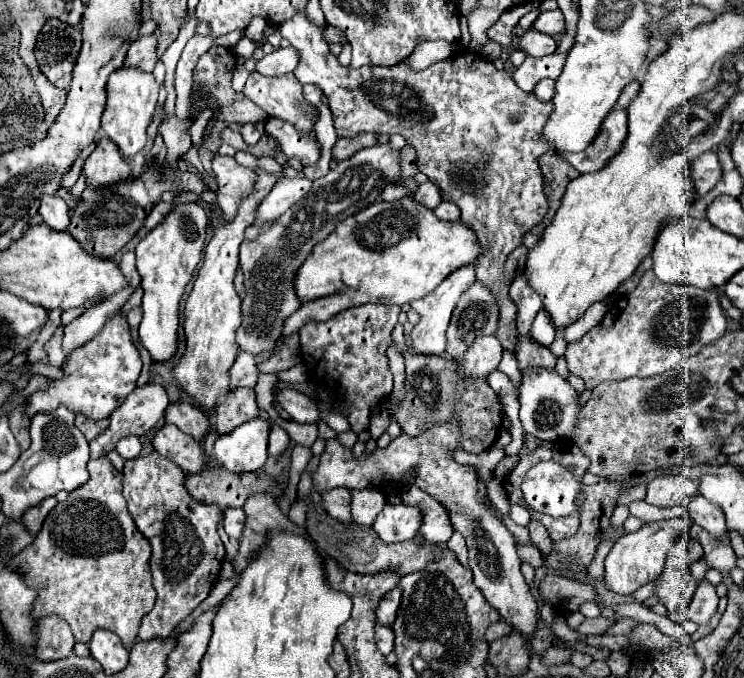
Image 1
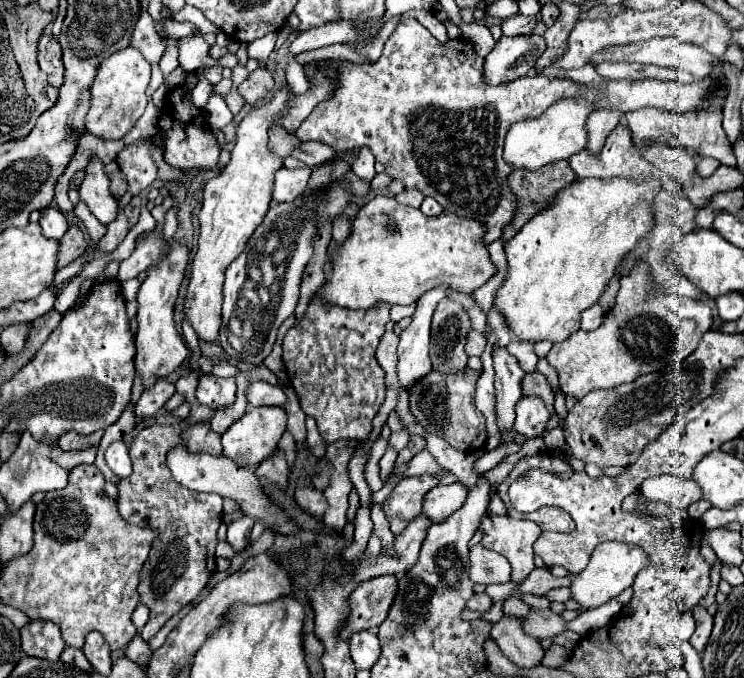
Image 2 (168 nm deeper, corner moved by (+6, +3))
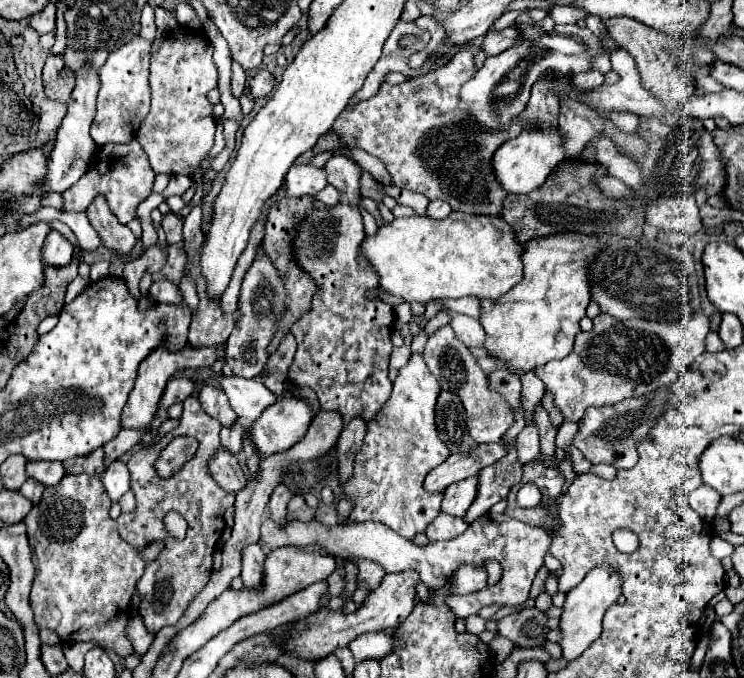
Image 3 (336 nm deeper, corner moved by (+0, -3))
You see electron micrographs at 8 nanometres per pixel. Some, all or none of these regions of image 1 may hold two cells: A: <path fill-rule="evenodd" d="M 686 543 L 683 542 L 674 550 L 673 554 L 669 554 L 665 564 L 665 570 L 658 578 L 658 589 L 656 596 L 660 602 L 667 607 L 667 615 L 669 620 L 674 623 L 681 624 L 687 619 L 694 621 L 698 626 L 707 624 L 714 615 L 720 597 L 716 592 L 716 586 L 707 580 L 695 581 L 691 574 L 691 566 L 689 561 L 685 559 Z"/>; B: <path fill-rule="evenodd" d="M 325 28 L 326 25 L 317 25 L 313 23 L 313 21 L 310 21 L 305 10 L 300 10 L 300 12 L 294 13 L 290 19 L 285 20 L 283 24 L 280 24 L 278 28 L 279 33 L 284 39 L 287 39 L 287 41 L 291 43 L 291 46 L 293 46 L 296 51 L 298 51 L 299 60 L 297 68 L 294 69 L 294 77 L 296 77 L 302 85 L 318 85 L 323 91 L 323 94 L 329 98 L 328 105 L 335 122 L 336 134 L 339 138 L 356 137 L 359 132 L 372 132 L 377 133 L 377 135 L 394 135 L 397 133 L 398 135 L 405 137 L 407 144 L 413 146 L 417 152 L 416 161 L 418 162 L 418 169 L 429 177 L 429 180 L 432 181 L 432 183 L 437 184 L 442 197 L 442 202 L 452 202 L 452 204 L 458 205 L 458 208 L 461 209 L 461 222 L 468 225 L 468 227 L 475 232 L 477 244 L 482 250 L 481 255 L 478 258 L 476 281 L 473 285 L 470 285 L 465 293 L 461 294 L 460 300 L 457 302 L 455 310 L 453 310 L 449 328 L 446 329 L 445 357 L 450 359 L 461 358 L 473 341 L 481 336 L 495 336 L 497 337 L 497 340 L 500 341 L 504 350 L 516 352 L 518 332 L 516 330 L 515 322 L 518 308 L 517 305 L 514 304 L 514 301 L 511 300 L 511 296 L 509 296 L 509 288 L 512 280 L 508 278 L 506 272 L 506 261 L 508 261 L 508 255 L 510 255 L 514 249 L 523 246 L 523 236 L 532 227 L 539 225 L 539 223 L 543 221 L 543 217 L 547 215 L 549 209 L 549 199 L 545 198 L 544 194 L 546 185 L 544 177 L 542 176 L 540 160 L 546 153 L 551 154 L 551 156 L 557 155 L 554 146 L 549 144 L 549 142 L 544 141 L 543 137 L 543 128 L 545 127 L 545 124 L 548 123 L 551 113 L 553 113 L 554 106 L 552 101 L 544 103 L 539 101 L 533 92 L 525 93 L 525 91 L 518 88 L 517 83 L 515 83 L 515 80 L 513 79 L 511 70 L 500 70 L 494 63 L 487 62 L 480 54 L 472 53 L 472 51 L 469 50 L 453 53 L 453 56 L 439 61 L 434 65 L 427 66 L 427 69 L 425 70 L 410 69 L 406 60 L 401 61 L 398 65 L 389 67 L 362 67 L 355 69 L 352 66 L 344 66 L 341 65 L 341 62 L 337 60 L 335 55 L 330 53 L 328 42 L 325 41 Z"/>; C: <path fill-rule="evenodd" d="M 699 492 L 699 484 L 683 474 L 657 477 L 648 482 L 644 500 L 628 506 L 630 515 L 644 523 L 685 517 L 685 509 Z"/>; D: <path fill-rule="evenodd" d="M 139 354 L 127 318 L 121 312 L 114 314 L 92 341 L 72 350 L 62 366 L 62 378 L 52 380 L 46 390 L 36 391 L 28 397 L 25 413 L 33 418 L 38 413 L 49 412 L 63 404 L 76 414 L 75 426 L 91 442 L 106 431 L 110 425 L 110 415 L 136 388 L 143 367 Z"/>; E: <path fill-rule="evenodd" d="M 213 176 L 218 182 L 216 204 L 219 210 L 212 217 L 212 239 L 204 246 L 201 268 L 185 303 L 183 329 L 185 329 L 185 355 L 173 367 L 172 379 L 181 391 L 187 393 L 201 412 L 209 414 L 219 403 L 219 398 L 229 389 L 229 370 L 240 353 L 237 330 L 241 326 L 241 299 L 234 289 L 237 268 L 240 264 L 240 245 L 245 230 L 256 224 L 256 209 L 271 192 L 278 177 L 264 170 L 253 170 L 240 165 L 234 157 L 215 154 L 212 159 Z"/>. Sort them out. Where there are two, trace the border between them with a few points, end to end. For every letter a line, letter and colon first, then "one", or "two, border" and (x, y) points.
A: two, border (700, 581), (687, 605), (688, 618)
B: two, border (476, 280), (480, 280), (492, 292), (498, 303), (499, 319), (495, 335)
C: two, border (643, 500), (659, 507), (673, 505), (682, 505), (684, 507)
D: two, border (75, 413), (82, 412), (95, 420), (103, 417), (108, 418)
E: two, border (256, 170), (253, 189), (238, 204), (236, 214), (222, 223), (219, 209)

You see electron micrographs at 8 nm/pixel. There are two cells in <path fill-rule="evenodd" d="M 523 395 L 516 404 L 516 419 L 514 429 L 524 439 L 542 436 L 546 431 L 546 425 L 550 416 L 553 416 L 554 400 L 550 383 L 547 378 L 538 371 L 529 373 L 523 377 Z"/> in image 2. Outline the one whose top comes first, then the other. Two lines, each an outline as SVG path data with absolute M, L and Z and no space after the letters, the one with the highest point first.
M535 371L525 375L522 381L522 391L525 396L536 396L543 399L547 411L550 411L550 416L556 413L554 410L556 395L553 395L552 387L550 383L547 383L547 378L543 374Z
M522 396L516 404L516 419L514 429L524 439L542 436L550 420L550 411L547 411L543 399L536 396Z

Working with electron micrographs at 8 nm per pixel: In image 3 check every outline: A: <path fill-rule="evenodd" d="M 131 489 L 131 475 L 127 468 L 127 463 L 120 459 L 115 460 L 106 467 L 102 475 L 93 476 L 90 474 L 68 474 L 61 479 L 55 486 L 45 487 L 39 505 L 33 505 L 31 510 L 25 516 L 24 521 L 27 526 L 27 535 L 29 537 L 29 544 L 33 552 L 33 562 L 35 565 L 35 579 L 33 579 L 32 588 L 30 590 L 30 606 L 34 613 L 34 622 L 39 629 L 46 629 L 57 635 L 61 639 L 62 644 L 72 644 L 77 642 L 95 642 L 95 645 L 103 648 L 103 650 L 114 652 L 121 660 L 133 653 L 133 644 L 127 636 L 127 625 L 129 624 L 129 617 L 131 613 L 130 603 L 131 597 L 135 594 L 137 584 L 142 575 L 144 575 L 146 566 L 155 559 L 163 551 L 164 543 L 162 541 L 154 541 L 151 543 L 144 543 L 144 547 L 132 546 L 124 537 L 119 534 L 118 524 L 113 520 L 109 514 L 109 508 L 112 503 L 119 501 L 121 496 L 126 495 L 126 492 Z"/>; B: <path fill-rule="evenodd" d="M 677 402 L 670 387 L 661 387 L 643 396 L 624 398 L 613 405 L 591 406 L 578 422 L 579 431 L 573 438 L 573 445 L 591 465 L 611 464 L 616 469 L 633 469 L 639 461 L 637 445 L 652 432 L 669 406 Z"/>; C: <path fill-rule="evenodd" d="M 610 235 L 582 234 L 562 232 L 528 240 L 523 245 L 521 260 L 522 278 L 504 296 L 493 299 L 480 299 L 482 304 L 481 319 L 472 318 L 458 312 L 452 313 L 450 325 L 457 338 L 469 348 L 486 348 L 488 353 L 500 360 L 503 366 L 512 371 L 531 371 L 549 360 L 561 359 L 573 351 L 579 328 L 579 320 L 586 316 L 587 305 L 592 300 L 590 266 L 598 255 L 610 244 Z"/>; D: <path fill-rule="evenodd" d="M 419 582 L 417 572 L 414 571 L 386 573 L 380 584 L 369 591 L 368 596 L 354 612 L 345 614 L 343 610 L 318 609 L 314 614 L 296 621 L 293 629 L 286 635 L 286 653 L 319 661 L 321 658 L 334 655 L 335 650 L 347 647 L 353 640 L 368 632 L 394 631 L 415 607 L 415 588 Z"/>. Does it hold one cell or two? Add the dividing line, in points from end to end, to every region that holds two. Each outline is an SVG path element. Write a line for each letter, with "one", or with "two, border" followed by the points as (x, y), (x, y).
A: two, border (102, 475), (101, 481), (104, 490), (112, 502)
B: one
C: two, border (480, 319), (480, 324), (486, 334), (484, 346)
D: one

